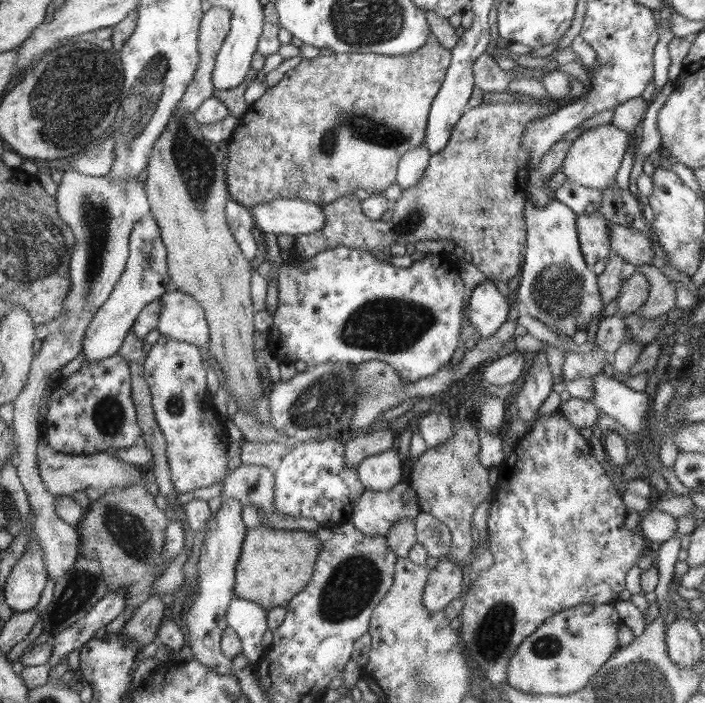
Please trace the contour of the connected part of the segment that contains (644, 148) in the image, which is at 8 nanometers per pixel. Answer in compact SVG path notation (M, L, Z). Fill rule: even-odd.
M668 79L662 90L656 94L656 97L652 98L651 104L647 108L645 119L642 122L640 128L642 141L635 152L635 160L631 170L632 174L630 174L630 178L628 179L630 182L628 189L636 198L641 196L637 187L637 179L643 173L644 161L650 153L659 149L661 144L661 136L658 132L659 110L664 105L673 89L673 82Z

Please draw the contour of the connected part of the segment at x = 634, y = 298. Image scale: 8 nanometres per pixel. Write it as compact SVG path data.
M635 272L628 280L622 283L617 294L617 313L621 318L627 314L638 312L649 297L650 283L648 279L638 272Z

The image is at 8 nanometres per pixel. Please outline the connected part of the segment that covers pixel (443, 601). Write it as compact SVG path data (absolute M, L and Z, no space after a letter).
M452 558L440 560L432 569L424 585L423 596L421 597L422 606L428 612L440 612L455 598L462 597L464 588L462 587L462 564Z

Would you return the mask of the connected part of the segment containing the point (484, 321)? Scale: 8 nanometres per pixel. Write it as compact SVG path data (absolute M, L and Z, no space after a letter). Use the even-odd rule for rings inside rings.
M485 279L471 293L468 310L474 330L482 340L488 340L496 334L498 328L508 321L511 302L502 295L494 281Z

